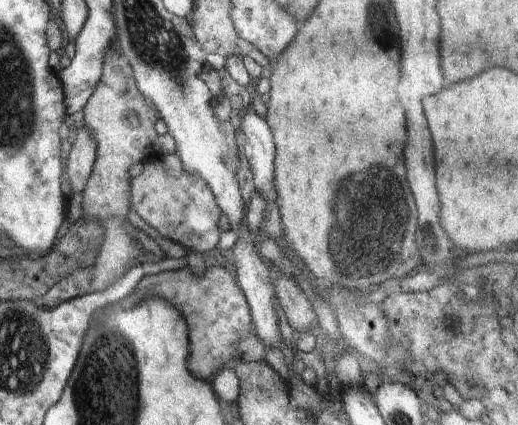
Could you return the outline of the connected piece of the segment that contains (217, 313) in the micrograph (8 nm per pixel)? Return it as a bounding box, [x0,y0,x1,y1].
[120,258,254,380]

